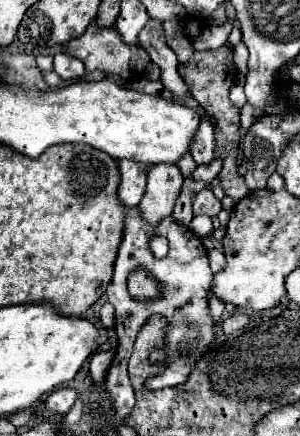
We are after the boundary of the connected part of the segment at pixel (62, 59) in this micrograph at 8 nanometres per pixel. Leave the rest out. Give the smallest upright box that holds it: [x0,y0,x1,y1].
[54,53,86,79]

